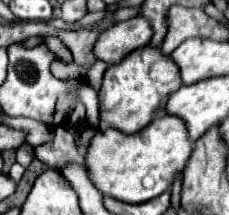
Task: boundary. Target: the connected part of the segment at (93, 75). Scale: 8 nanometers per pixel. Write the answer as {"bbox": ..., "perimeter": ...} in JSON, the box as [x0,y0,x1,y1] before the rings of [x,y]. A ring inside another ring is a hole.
{"bbox":[87,60,107,88],"perimeter":[[[97,60],[93,66],[91,66],[91,70],[87,72],[87,80],[91,82],[91,86],[93,88],[99,88],[101,86],[101,78],[103,78],[103,72],[107,70],[107,62],[103,62],[103,60]]]}

